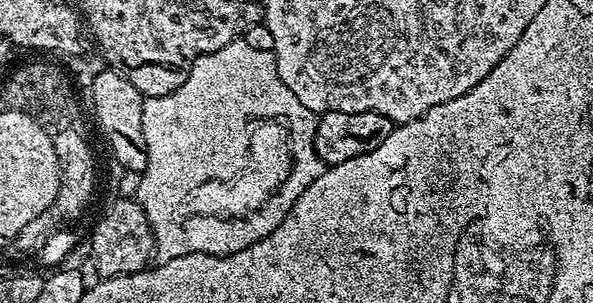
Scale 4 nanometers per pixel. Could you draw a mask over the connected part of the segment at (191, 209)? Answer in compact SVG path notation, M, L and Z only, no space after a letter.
M243 38L231 40L222 50L214 50L210 54L200 56L192 63L190 74L178 90L165 96L149 96L142 106L142 134L146 138L146 154L148 161L143 172L139 173L134 199L140 204L142 211L147 214L148 226L154 237L154 256L157 261L163 262L170 258L178 258L182 254L210 254L211 256L229 256L243 248L249 248L254 242L269 236L286 218L286 214L294 206L306 186L314 182L314 178L321 176L326 165L318 158L314 146L316 133L317 113L306 110L290 86L282 82L278 74L276 58L266 50L253 50L246 46Z

